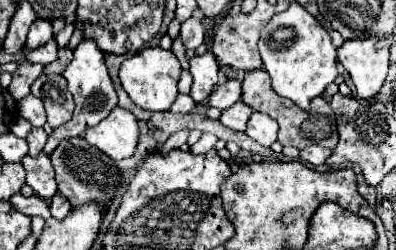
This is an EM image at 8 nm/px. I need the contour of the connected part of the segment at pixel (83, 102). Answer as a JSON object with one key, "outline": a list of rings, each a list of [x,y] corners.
{"outline":[[[82,40],[78,44],[78,48],[74,50],[74,58],[72,62],[68,64],[68,68],[62,72],[62,76],[66,78],[68,82],[68,90],[72,92],[74,96],[74,102],[76,102],[76,110],[74,110],[74,116],[68,124],[60,126],[58,130],[54,130],[50,136],[48,136],[48,142],[44,146],[44,152],[46,154],[52,154],[52,150],[64,140],[64,138],[72,138],[72,136],[80,136],[84,132],[84,128],[88,126],[96,126],[96,122],[104,120],[112,108],[116,108],[118,104],[118,96],[114,92],[114,86],[112,86],[112,80],[108,76],[108,70],[106,70],[106,64],[104,64],[104,54],[100,52],[98,44],[94,40]]]}

